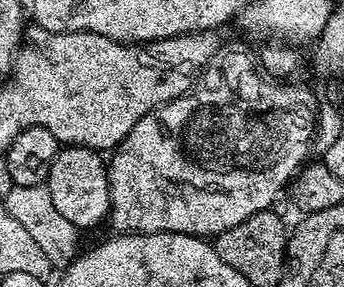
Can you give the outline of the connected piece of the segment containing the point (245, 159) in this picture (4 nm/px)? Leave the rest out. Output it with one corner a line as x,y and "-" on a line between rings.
228,43
221,44
216,50
215,59
203,66
200,75
201,77
192,85
192,94
177,92
157,109
150,110
146,116
138,119
138,123
134,123
130,135
126,135
126,139
122,139
119,145
111,150
110,160
107,162
110,187
108,221
116,233
191,233
193,237
215,238
217,233
230,231
230,227
238,227
242,219
250,219
250,215
258,215
258,211
263,209
272,209
275,206
276,196
283,189
285,192
286,186
295,178
301,166
309,160
312,153
312,137
316,133
317,114
313,106
312,109
308,106
306,90
299,89
296,85
284,85
288,83
281,83
276,79
269,79
258,68
257,58
255,61
254,58
248,57
247,51
242,46

